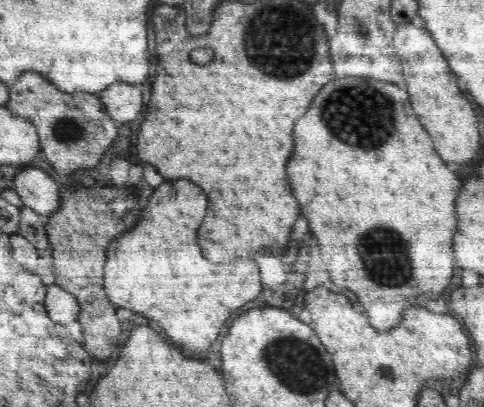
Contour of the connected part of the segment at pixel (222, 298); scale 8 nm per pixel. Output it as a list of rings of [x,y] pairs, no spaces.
[[[186,179],[154,191],[142,215],[132,231],[108,245],[103,279],[107,298],[116,309],[130,309],[156,321],[174,345],[190,353],[208,351],[232,313],[262,296],[258,265],[254,261],[216,265],[202,257],[198,227],[206,215],[206,195]]]

